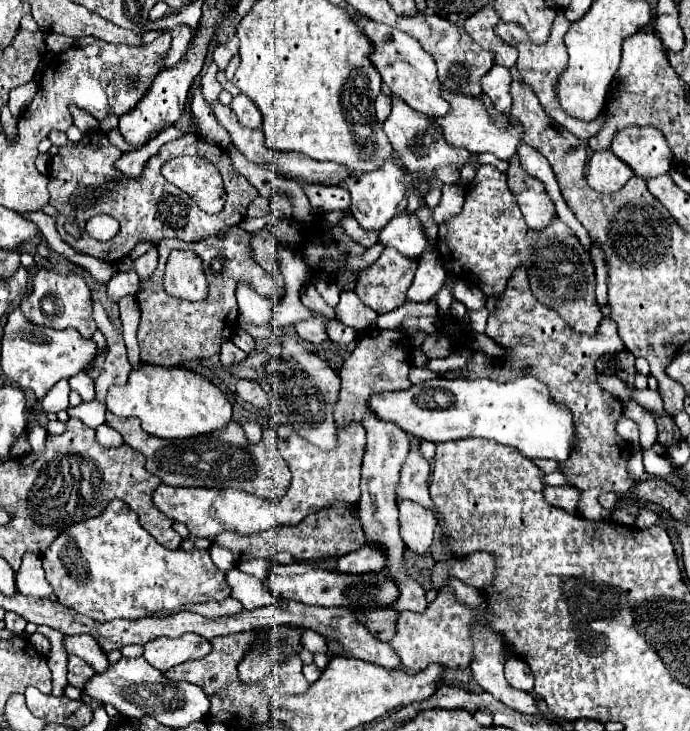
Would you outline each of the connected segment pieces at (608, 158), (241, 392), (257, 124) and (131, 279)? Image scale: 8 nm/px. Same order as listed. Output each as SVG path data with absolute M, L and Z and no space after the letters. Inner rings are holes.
M610 150L594 152L586 170L586 180L590 188L600 194L612 194L620 190L632 176L632 168L628 168L628 164L624 164Z
M238 380L238 384L236 384L236 394L244 400L244 402L248 402L248 404L252 404L252 406L256 406L256 408L264 408L266 404L270 404L270 396L264 392L264 388L260 388L260 384L256 384L254 380Z
M244 94L234 96L232 100L232 110L236 112L240 124L248 126L248 128L262 128L264 118L260 116L260 110L252 104L252 100L248 100Z
M130 270L130 272L116 272L112 276L112 280L106 284L110 302L118 304L120 298L124 298L128 294L134 294L138 284L140 284L140 276L134 270Z

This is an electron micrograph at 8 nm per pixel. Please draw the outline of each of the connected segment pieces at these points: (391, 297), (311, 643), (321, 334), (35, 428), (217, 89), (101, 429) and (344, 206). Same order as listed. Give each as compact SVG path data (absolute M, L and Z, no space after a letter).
M386 248L380 258L360 276L354 292L356 296L372 310L376 310L378 314L390 312L398 306L402 306L406 302L406 292L412 284L412 278L418 270L418 258L416 260L408 260L406 256L400 256L400 252L396 252L394 248Z
M306 630L306 632L302 634L302 644L304 644L304 648L310 650L312 654L316 654L316 652L326 654L326 652L328 652L324 638L322 638L318 632L312 632L312 630Z
M314 314L310 320L298 322L294 328L296 328L296 332L302 340L306 340L310 344L320 344L328 338L326 330L324 330L324 324L326 324L326 318L320 316L320 314Z
M34 422L34 424L30 424L30 432L28 432L28 440L30 440L30 444L32 444L32 452L42 452L44 450L44 444L46 444L46 436L48 436L48 432L38 424L38 422Z
M210 64L206 68L204 76L202 76L202 94L204 94L204 98L206 98L206 102L208 102L210 108L212 108L214 102L218 102L218 96L222 92L222 86L216 80L216 74L218 74L218 68L214 64Z
M100 424L96 428L96 440L102 444L102 446L108 446L108 448L114 448L114 446L120 446L124 440L120 436L120 432L116 432L114 428L108 428L108 424Z
M300 182L300 186L304 188L310 204L314 210L318 212L330 212L330 210L348 210L350 208L350 192L346 188L336 188L336 186L324 186L324 184L304 184Z

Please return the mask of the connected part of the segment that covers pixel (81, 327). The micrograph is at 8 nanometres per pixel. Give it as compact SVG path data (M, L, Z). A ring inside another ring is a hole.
M38 270L32 280L30 294L20 302L20 310L32 324L50 326L56 330L76 328L82 336L92 336L96 332L96 322L92 320L92 294L86 280L80 274L58 274L54 270Z

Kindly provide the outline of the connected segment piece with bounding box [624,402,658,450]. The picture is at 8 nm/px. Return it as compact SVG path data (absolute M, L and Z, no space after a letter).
M624 402L624 416L634 420L640 426L640 446L646 450L656 442L656 420L654 416L644 410L642 406L638 406L636 402Z

